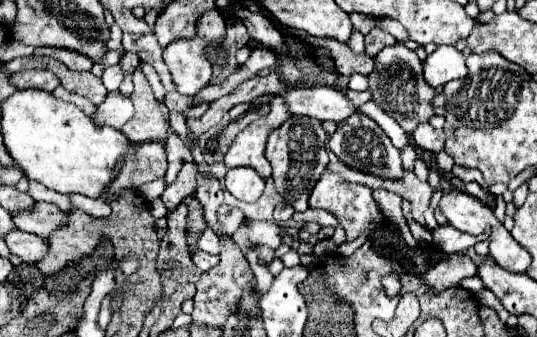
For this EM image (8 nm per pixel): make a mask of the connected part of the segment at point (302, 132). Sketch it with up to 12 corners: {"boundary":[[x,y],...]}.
{"boundary":[[293,115],[267,141],[283,199],[305,211],[325,171],[321,121]]}

